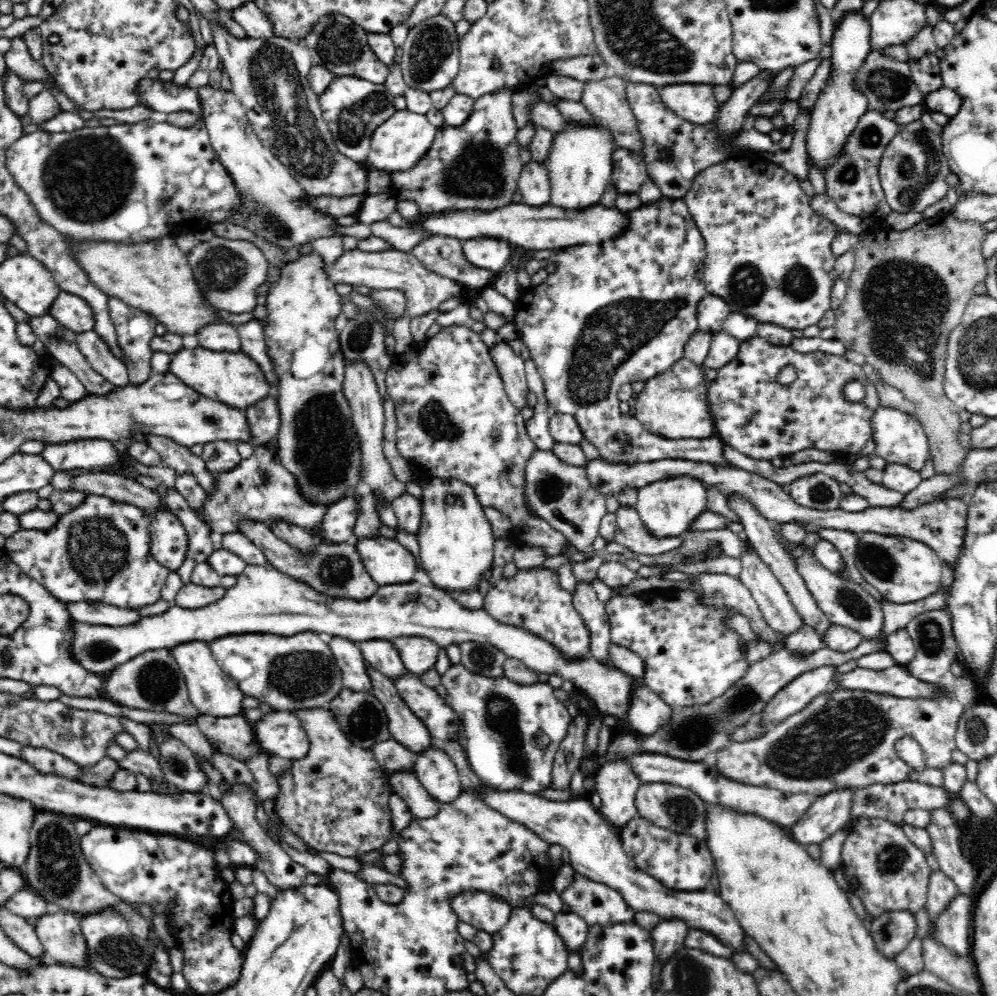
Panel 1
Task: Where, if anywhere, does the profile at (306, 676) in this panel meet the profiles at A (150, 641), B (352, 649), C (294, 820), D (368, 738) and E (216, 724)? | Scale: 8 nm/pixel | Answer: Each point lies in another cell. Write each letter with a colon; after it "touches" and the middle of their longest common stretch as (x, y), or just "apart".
A: touches (265, 632)
B: touches (337, 665)
C: touches (311, 707)
D: touches (334, 698)
E: apart

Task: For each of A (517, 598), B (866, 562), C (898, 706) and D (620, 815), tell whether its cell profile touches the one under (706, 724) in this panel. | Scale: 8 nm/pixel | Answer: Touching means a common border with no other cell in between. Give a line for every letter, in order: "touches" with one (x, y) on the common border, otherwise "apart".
A: apart
B: touches (909, 601)
C: touches (925, 611)
D: touches (603, 765)

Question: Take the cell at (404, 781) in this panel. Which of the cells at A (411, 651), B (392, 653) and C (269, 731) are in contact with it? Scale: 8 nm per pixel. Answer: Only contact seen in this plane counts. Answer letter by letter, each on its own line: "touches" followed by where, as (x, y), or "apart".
A: apart
B: apart
C: apart

